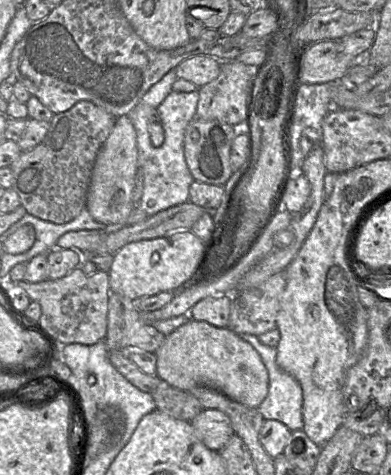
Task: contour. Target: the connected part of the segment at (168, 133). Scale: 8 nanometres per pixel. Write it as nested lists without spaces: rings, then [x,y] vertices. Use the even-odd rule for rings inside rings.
[[[171,69],[127,114],[136,131],[137,166],[138,170],[142,170],[144,178],[142,197],[136,207],[143,210],[149,217],[189,201],[189,188],[194,181],[184,156],[184,136],[188,124],[196,117],[199,92],[198,90],[193,92],[172,91],[172,85],[176,79],[175,70]],[[154,111],[158,112],[164,129],[165,138],[160,147],[152,145],[148,132],[148,119]]]

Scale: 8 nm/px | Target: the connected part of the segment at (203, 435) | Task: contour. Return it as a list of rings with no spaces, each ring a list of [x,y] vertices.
[[[203,409],[191,424],[202,443],[214,451],[220,451],[235,434],[229,417],[217,409]]]

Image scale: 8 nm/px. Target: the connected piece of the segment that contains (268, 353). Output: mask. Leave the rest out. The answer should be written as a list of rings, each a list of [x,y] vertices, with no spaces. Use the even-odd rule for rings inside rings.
[[[243,333],[239,336],[258,352],[268,371],[269,390],[257,407],[258,412],[264,420],[278,420],[291,431],[302,430],[302,388],[294,377],[278,367],[277,348],[263,345],[254,335]]]

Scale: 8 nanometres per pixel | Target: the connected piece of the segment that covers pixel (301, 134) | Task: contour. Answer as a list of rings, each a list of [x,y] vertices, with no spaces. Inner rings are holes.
[[[330,83],[302,84],[299,87],[286,129],[293,172],[301,170],[304,160],[315,146],[322,145],[323,121],[332,108]]]

